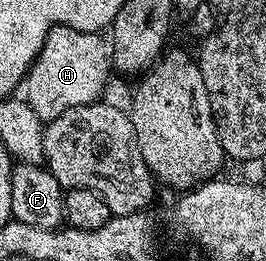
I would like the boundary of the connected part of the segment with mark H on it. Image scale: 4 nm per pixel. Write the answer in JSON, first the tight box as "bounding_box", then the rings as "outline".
{"bounding_box":[24,27,112,121],"outline":[[[53,27],[24,80],[24,98],[39,119],[49,121],[73,107],[97,103],[103,98],[106,77],[112,73],[112,55],[101,34]]]}

